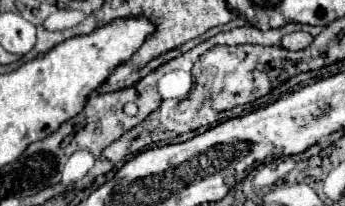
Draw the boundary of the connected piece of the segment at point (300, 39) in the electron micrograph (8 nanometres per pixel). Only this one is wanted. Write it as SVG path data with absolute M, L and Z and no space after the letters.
M297 31L297 33L289 33L283 37L283 47L289 51L301 51L305 47L309 47L313 43L313 37L305 31Z

